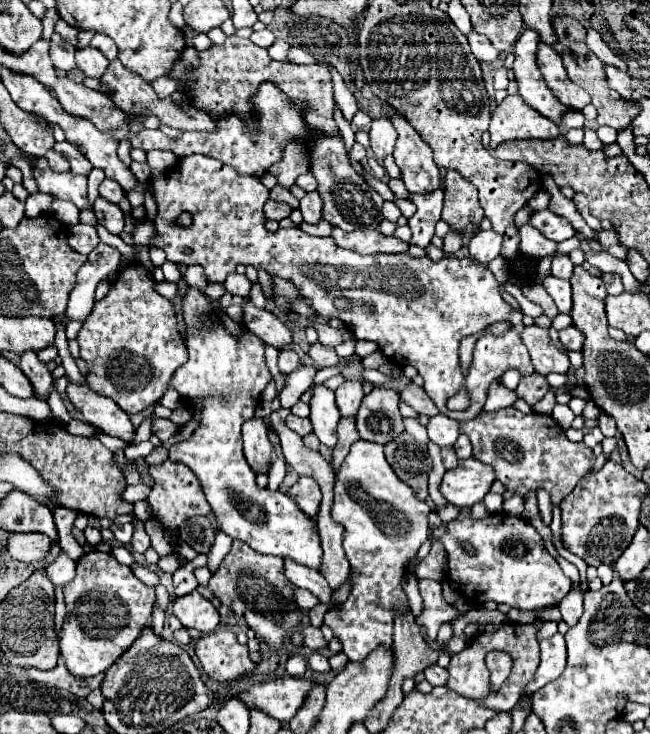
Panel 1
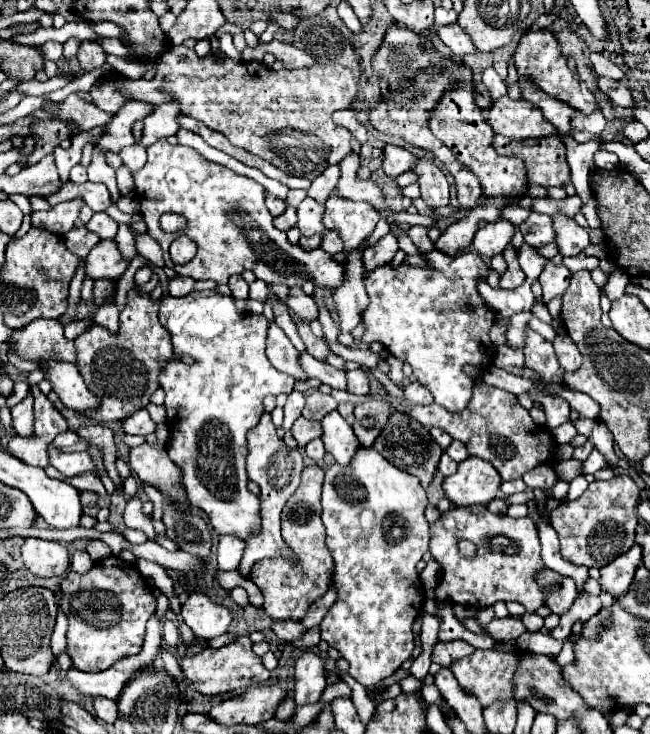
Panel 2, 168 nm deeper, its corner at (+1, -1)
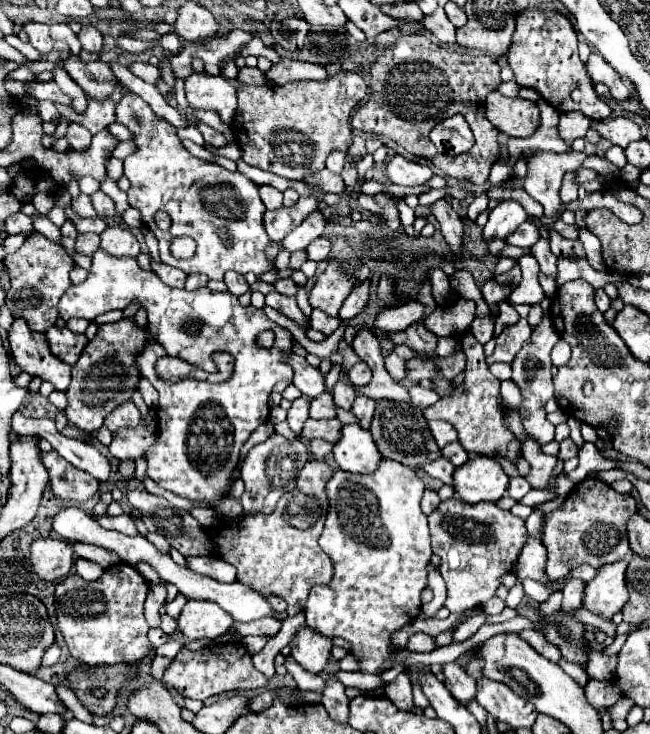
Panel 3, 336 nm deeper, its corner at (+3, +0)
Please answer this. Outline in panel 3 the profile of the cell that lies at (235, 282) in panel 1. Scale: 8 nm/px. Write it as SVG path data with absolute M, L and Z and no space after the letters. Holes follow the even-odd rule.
M232 270L228 274L224 274L224 282L228 286L228 292L234 294L234 296L240 296L240 294L244 294L244 292L250 290L246 278L242 274L238 274L238 272L232 272Z

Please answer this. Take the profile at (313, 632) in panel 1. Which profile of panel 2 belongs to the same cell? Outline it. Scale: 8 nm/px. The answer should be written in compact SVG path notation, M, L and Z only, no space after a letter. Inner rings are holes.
M274 621L272 631L276 633L276 637L280 641L288 641L288 643L300 639L306 633L306 629L300 621Z

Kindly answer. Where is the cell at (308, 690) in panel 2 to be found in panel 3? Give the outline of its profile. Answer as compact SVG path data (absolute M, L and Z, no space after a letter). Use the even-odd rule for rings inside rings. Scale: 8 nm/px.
M308 624L300 626L298 632L294 634L290 648L292 648L292 658L308 672L318 674L326 666L330 658L334 642L332 638L324 638L324 634L316 634Z

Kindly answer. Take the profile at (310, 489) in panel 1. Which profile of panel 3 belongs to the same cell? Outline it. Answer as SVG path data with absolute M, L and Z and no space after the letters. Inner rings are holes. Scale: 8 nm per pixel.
M310 460L300 470L296 488L280 498L272 514L242 514L228 522L216 522L206 530L214 552L224 562L236 566L238 582L252 586L264 596L274 594L284 598L288 602L288 616L304 610L304 602L314 584L328 584L332 578L332 560L318 546L328 514L324 486L332 474L334 470L324 460Z

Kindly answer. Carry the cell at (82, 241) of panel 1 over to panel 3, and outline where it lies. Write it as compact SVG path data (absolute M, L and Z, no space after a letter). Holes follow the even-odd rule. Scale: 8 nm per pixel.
M78 234L76 252L92 256L98 248L100 248L100 236L96 236L96 234Z

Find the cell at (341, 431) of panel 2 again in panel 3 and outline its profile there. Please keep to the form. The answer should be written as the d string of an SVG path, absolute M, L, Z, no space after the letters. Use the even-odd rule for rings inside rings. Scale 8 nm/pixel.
M348 424L348 426L342 426L342 438L334 446L334 458L342 470L356 472L356 474L370 474L380 464L382 454L368 430L362 430L358 424Z

